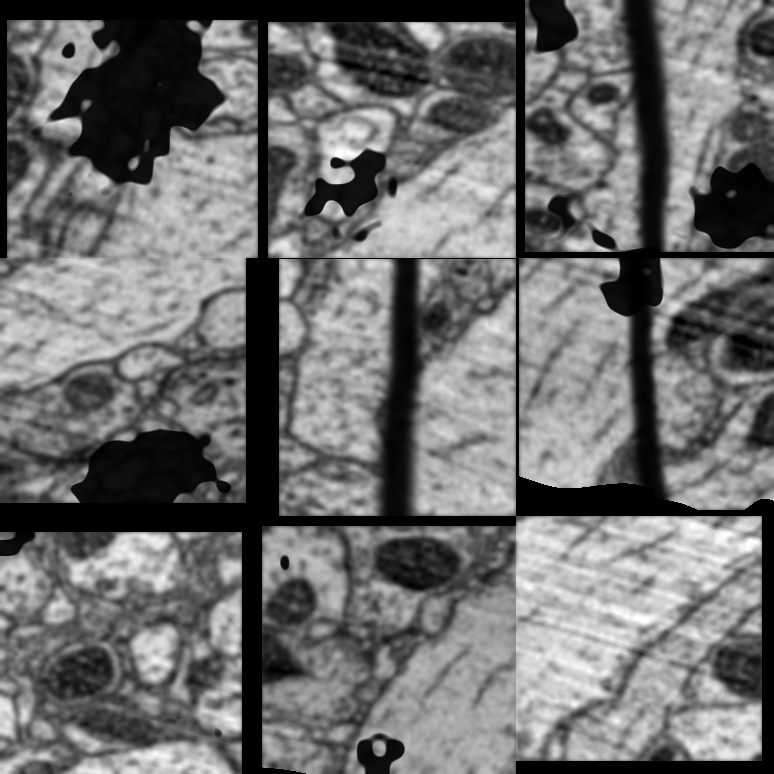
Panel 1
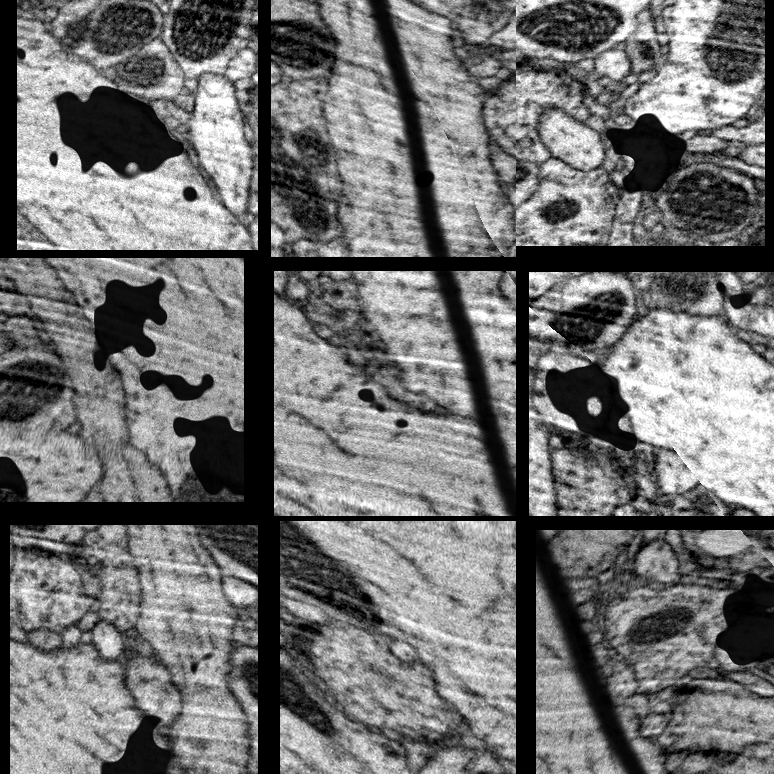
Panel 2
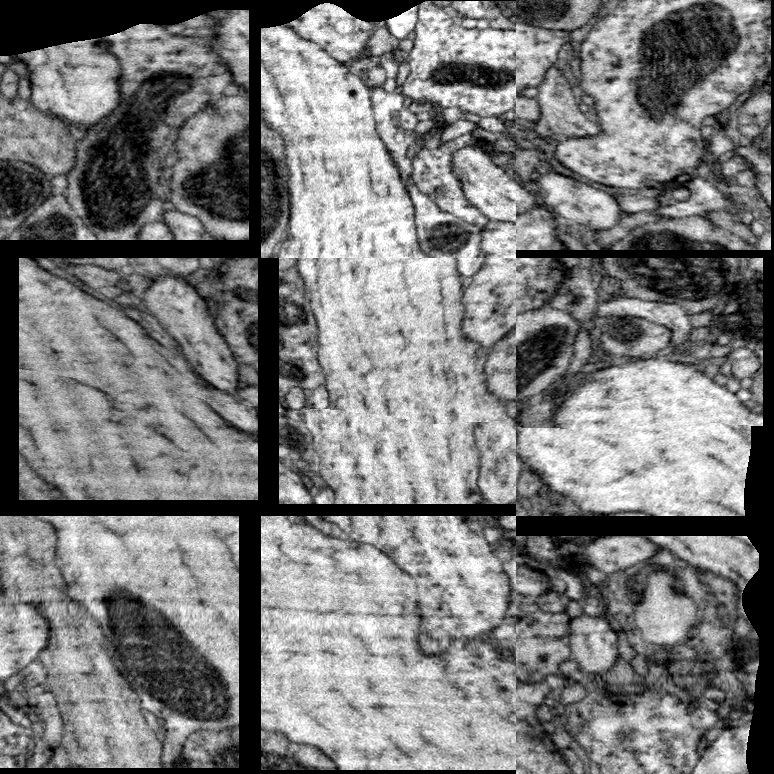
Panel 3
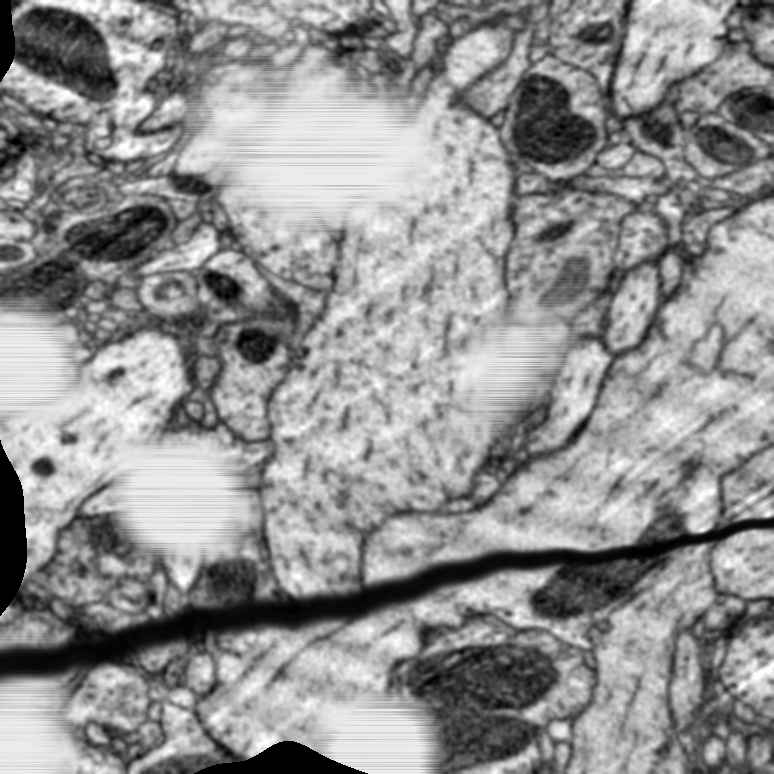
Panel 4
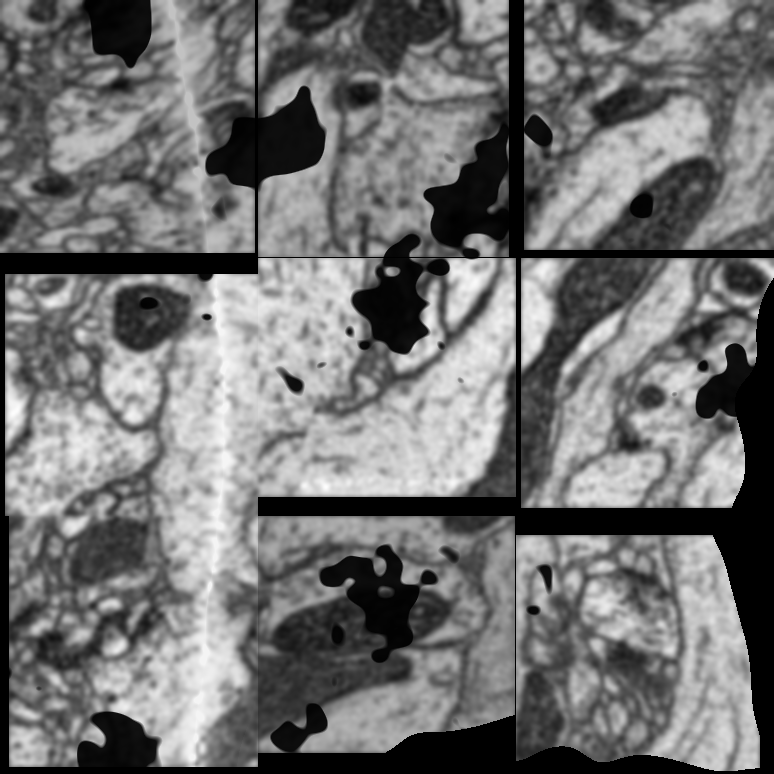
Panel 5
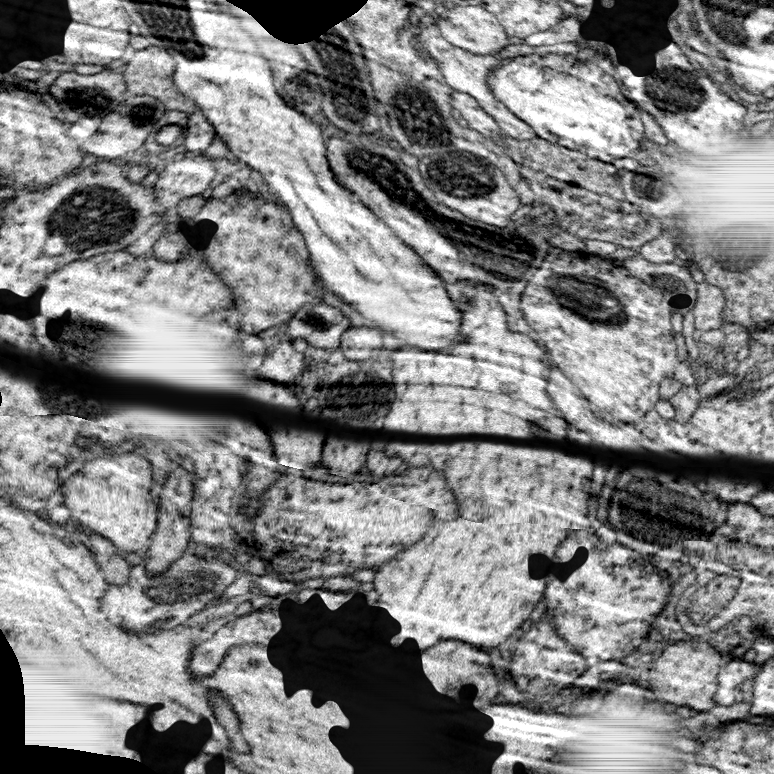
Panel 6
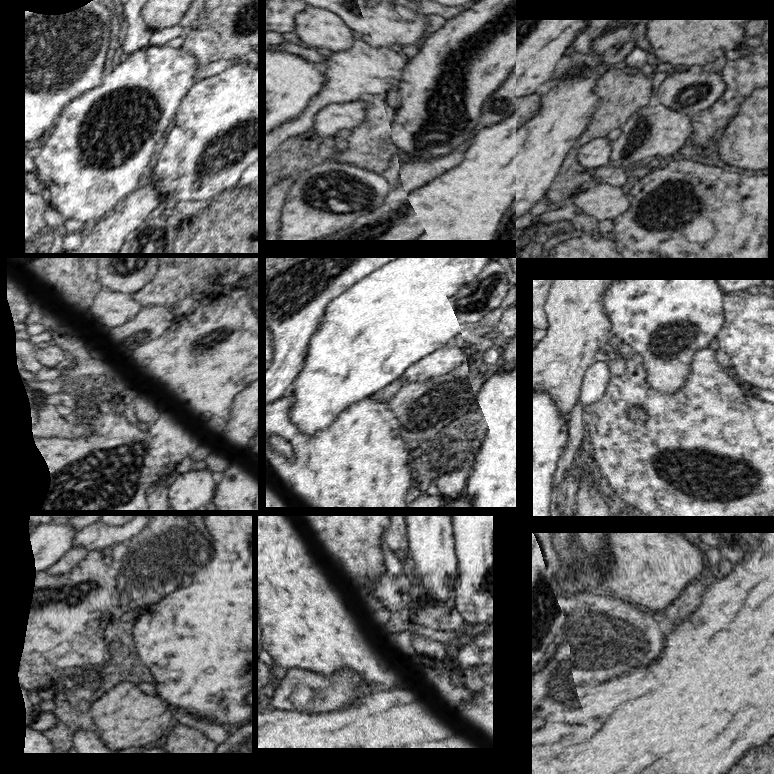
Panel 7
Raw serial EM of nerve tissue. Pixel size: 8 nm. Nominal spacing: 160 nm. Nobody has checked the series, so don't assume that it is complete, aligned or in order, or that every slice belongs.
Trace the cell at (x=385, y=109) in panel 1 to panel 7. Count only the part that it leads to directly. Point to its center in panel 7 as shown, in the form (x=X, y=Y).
(x=505, y=435)

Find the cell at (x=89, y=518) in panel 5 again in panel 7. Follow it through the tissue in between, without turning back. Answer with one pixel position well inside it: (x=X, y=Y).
(x=192, y=490)

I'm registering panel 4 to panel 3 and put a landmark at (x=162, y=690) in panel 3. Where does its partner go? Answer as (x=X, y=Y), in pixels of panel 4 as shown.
(x=586, y=609)

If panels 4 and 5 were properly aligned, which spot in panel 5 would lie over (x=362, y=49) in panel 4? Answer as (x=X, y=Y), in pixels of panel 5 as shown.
(x=209, y=15)

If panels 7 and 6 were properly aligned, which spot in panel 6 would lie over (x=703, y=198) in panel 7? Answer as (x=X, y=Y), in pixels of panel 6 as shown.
(x=55, y=210)

